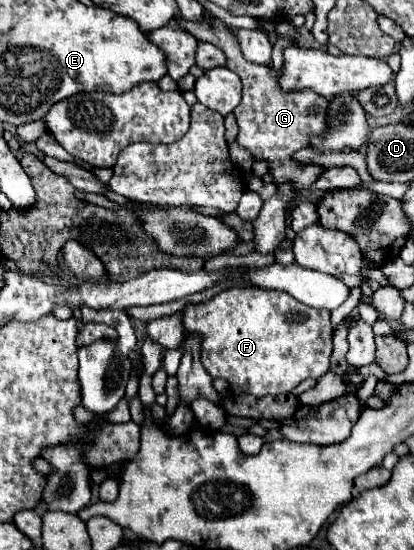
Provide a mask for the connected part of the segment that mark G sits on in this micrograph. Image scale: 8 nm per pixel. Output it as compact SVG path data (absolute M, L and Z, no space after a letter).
M175 16L175 20L181 22L181 26L191 32L195 38L199 38L201 42L209 42L209 44L215 44L219 46L225 56L227 56L227 68L233 70L241 82L243 82L243 100L241 104L237 106L237 110L233 112L235 118L237 118L237 124L239 124L239 134L237 134L237 144L243 146L245 150L251 152L251 156L255 160L265 160L269 164L269 174L273 176L273 182L275 184L285 184L289 182L293 186L295 192L303 190L303 188L309 188L313 182L317 182L317 178L321 176L321 172L325 168L321 166L311 166L311 164L299 164L295 162L291 156L293 152L301 150L301 148L309 148L311 146L311 138L325 138L327 134L327 112L329 112L329 100L327 98L321 98L317 92L313 90L281 90L279 86L279 72L275 72L273 68L269 68L267 64L253 64L253 62L247 62L243 58L243 52L239 48L239 42L233 34L233 30L229 26L225 26L219 18L213 18L213 20L205 20L205 16L201 18L201 22L183 22L181 16Z

